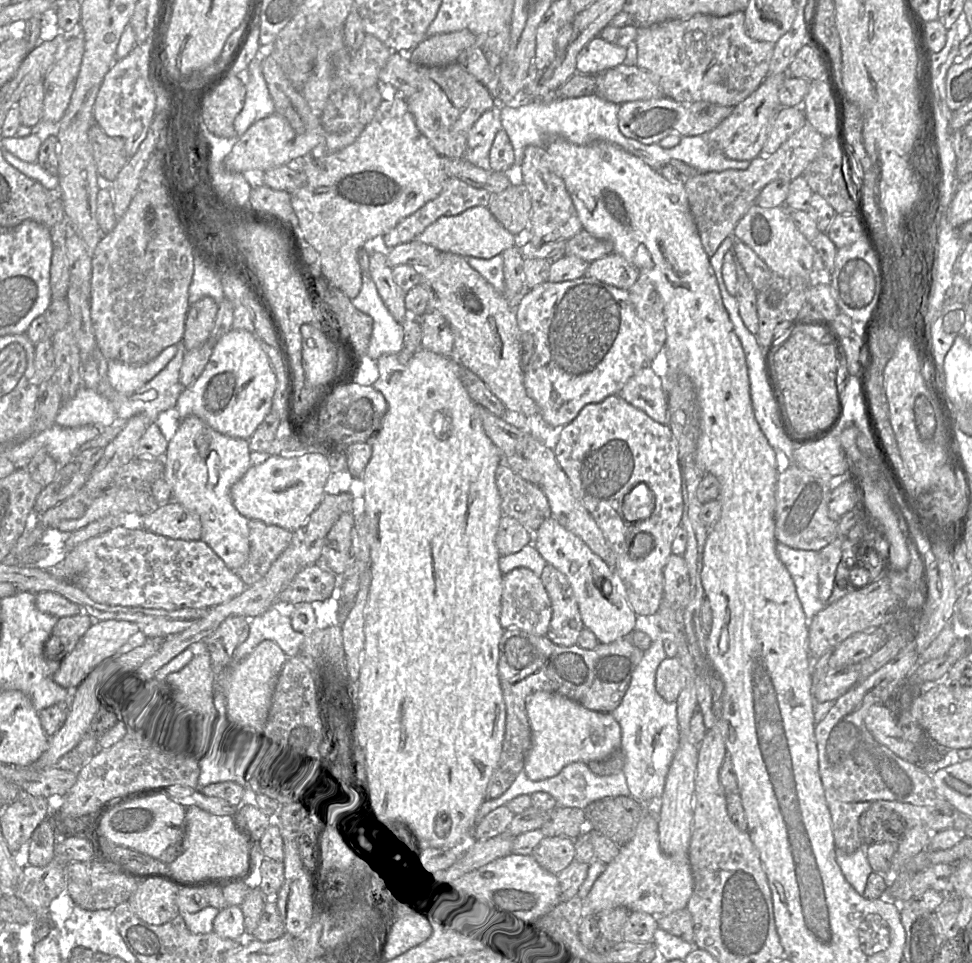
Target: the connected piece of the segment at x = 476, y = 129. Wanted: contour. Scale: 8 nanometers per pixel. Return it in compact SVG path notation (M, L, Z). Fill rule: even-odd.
M496 105L485 111L471 128L463 158L466 161L480 167L488 167L489 152L494 138L503 128L500 106Z

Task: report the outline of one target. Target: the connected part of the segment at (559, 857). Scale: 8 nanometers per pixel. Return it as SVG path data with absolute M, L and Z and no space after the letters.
M544 837L532 850L531 856L545 870L557 875L575 856L575 840L569 837Z

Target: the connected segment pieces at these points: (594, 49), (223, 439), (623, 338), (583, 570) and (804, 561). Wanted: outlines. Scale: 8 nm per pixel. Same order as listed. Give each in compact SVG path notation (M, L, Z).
M597 36L579 52L576 60L577 73L597 75L607 69L624 64L627 48L612 44Z
M188 416L181 420L163 460L163 479L172 489L172 499L200 516L201 540L235 572L249 556L249 519L237 511L230 491L256 462L252 461L249 440L226 436L197 416Z
M587 276L563 282L545 281L534 288L526 289L517 302L515 309L521 344L521 369L525 390L540 410L541 419L553 428L563 428L570 423L581 409L592 403L598 403L611 395L618 394L625 383L644 366L648 365L646 355L646 335L643 321L635 313L628 290L620 289Z
M553 517L540 525L533 534L532 544L548 564L566 576L578 603L584 627L591 630L601 644L628 637L635 628L636 614L627 600L625 586L614 569Z
M777 542L776 553L794 582L808 629L812 618L827 605L819 598L819 551L794 549Z

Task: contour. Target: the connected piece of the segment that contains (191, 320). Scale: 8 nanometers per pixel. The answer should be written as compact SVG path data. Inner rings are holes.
M209 296L190 305L183 337L185 350L195 349L209 339L215 325L218 309L218 303Z

